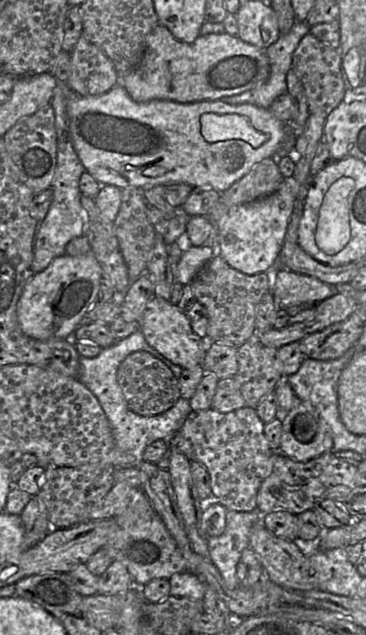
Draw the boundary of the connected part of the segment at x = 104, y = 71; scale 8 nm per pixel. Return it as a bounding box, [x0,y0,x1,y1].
[65,35,119,96]

